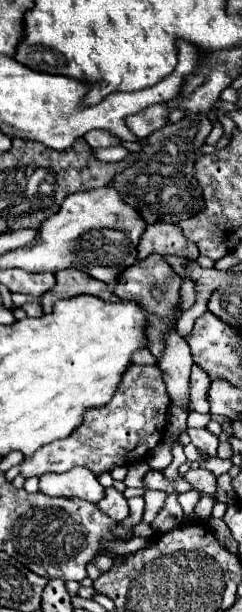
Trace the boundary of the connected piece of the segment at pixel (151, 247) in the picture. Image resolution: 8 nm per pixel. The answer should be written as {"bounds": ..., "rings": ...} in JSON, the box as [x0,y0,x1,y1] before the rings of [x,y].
{"bounds":[138,222,198,260],"rings":[[[156,222],[152,226],[146,226],[144,234],[140,236],[138,246],[138,258],[146,258],[148,254],[176,254],[190,260],[198,258],[198,248],[194,242],[184,238],[184,232],[178,224],[168,222]]]}

